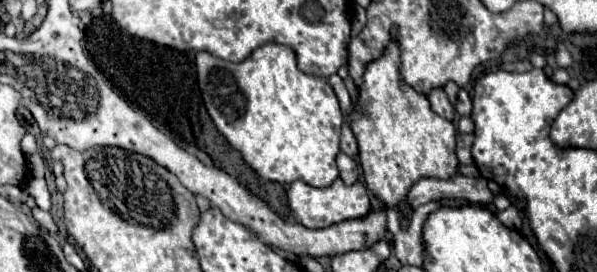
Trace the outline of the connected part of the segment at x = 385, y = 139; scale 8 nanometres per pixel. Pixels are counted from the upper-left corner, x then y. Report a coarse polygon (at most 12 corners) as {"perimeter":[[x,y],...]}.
{"perimeter":[[399,29],[347,121],[365,185],[403,207],[457,171],[455,125],[401,77]]}

